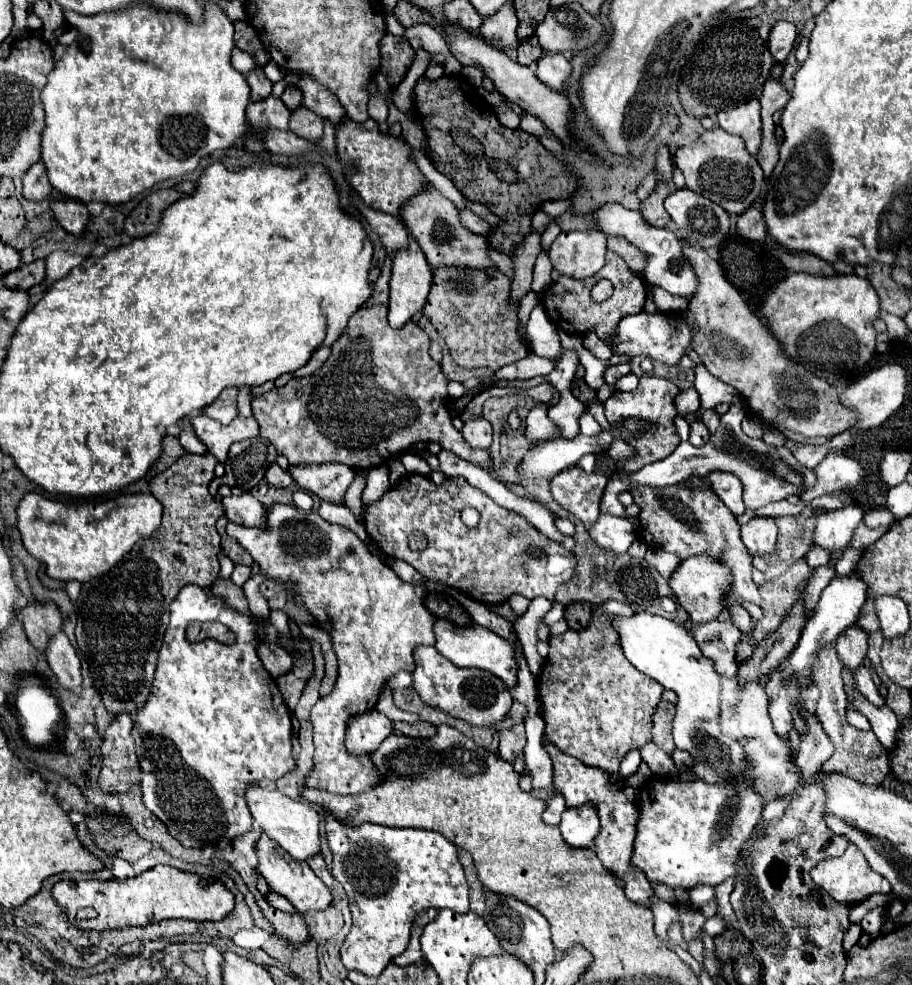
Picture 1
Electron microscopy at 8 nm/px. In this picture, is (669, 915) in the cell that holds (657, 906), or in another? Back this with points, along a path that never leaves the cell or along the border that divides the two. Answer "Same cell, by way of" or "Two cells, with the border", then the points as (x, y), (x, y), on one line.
Same cell, by way of (663, 912)

